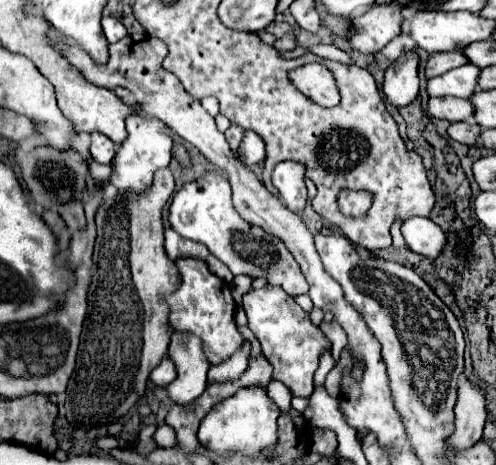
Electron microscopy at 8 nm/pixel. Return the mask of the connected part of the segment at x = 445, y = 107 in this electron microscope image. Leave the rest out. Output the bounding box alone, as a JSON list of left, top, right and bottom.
[427,98,473,122]

